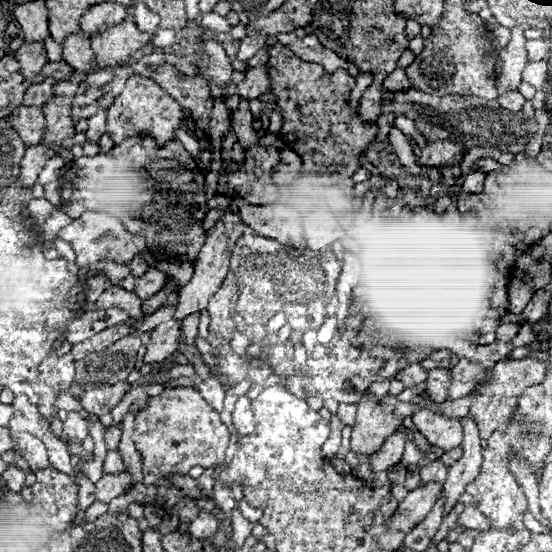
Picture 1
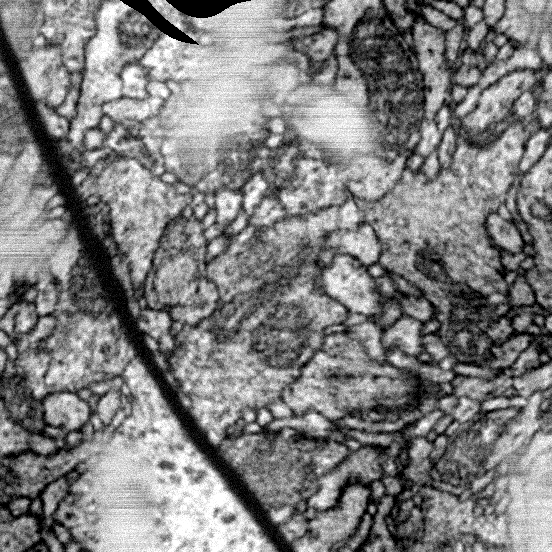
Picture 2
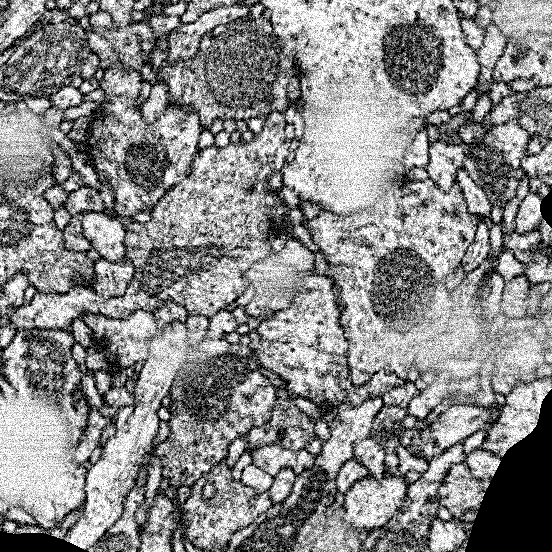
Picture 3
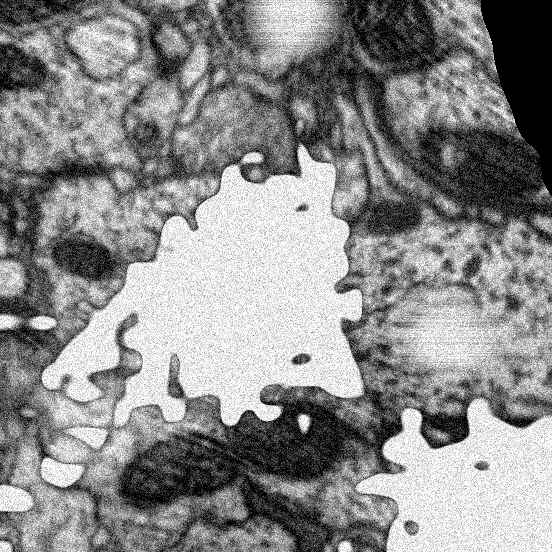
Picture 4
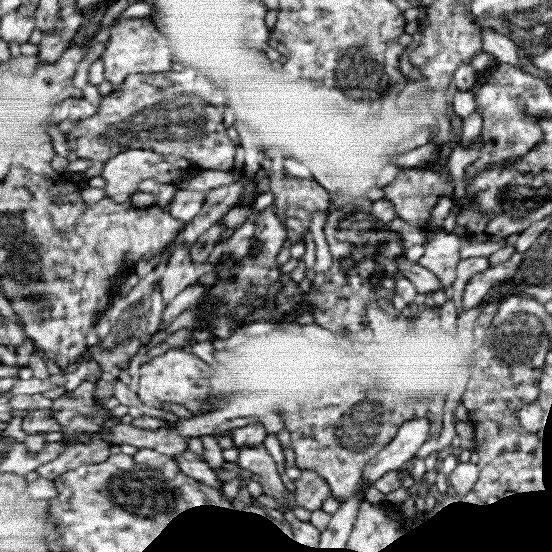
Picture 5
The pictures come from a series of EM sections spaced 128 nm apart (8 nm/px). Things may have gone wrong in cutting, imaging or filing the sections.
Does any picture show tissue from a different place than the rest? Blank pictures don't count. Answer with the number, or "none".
4

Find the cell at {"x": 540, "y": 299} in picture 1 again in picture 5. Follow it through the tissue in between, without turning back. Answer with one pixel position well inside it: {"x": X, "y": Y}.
{"x": 529, "y": 236}

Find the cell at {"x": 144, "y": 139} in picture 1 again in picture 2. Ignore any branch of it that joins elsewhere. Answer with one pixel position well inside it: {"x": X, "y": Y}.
{"x": 176, "y": 278}

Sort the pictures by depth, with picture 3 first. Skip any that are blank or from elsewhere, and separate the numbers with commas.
3, 2, 1, 5

